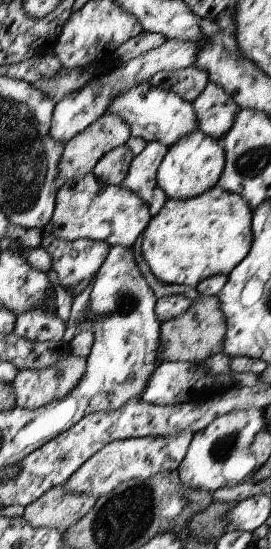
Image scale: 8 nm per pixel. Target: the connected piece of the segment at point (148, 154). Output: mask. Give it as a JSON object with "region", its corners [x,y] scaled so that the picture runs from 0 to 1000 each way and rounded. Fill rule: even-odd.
{"region":[[[542,259],[539,270],[487,288],[472,317],[446,332],[458,342],[539,368],[554,393],[576,393],[620,362],[579,333],[583,306],[620,273],[598,259]]]}

